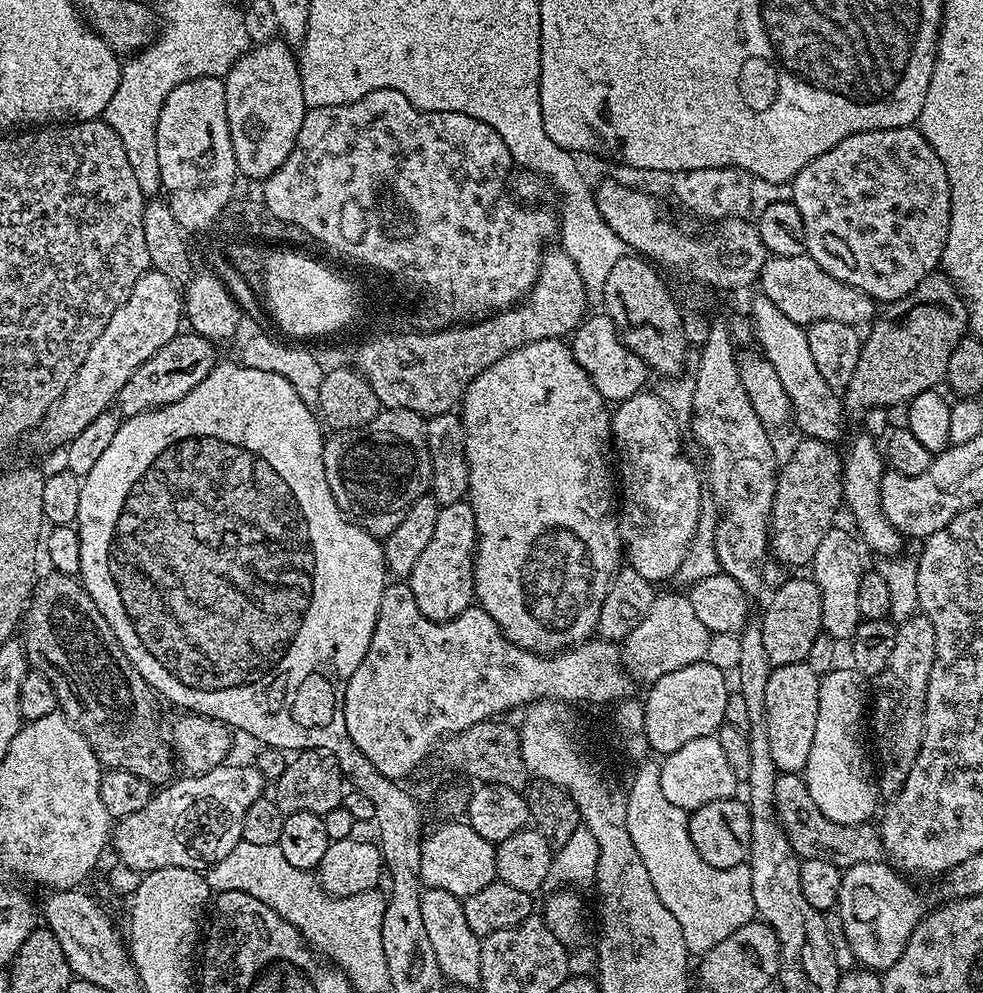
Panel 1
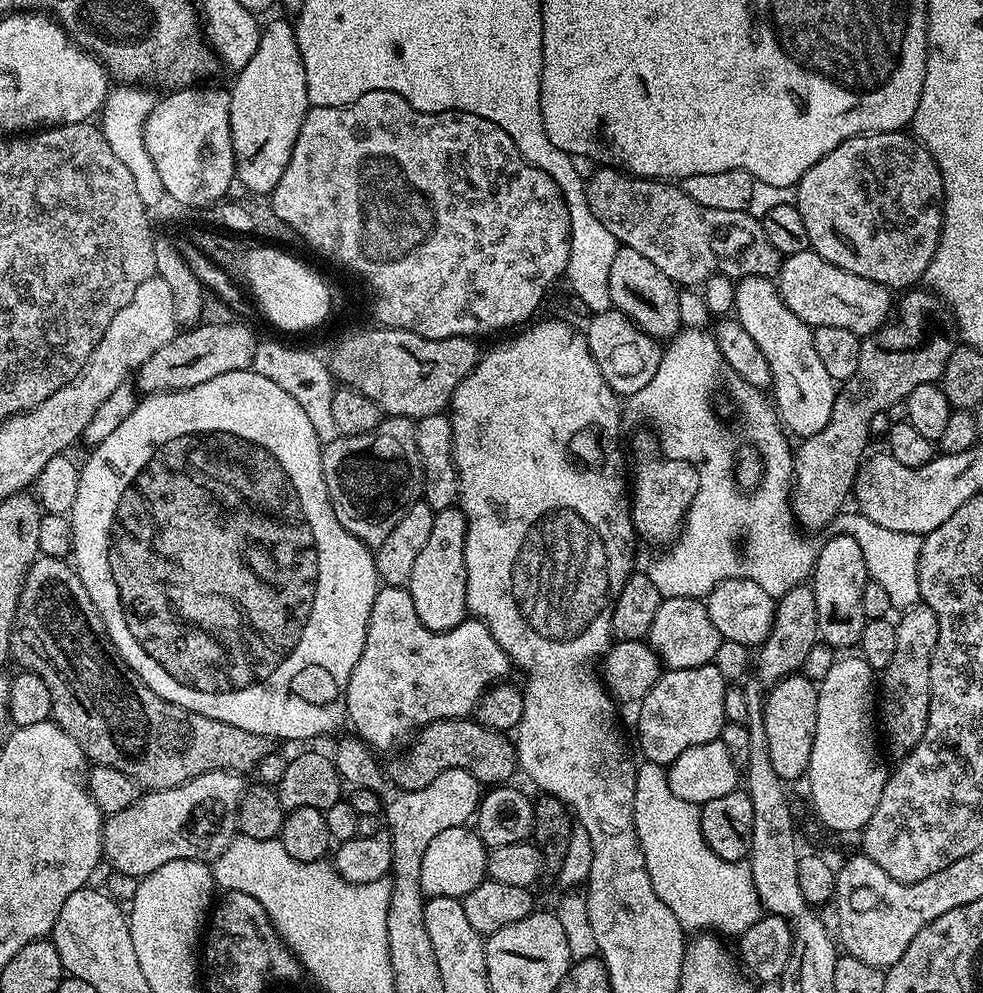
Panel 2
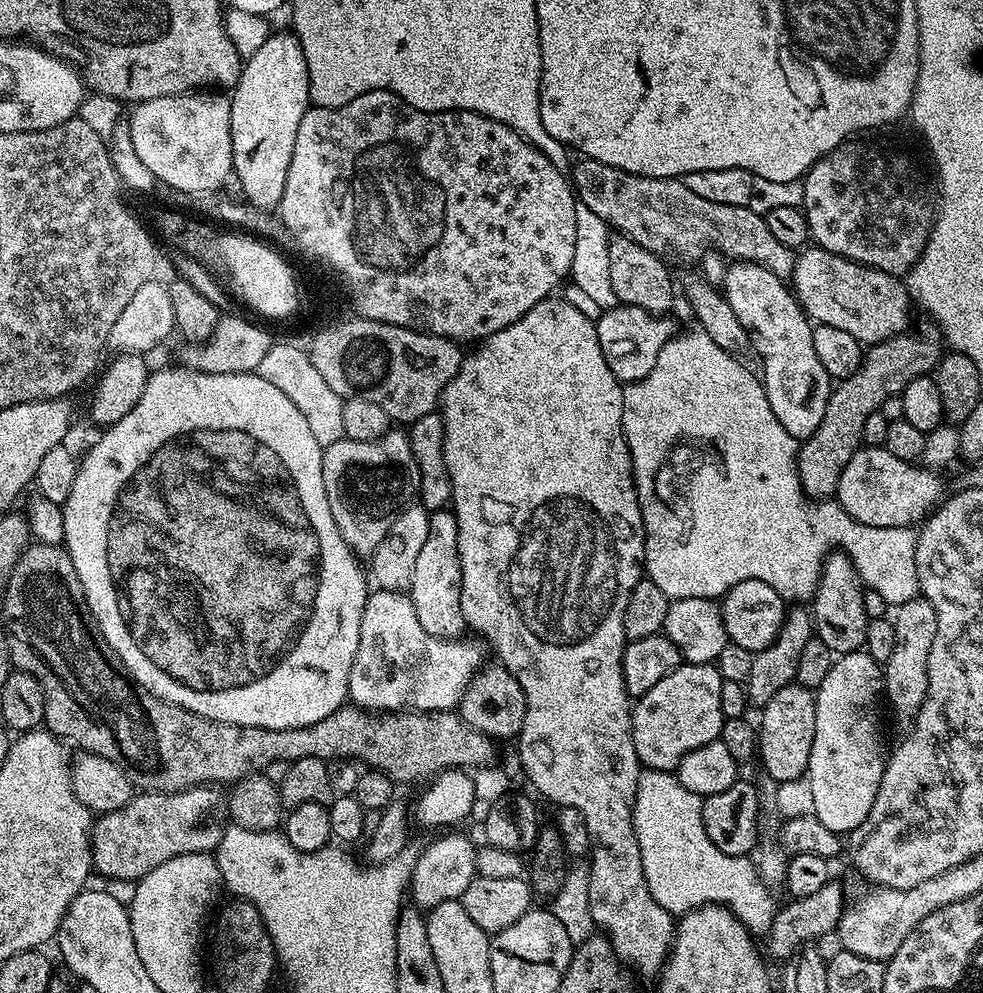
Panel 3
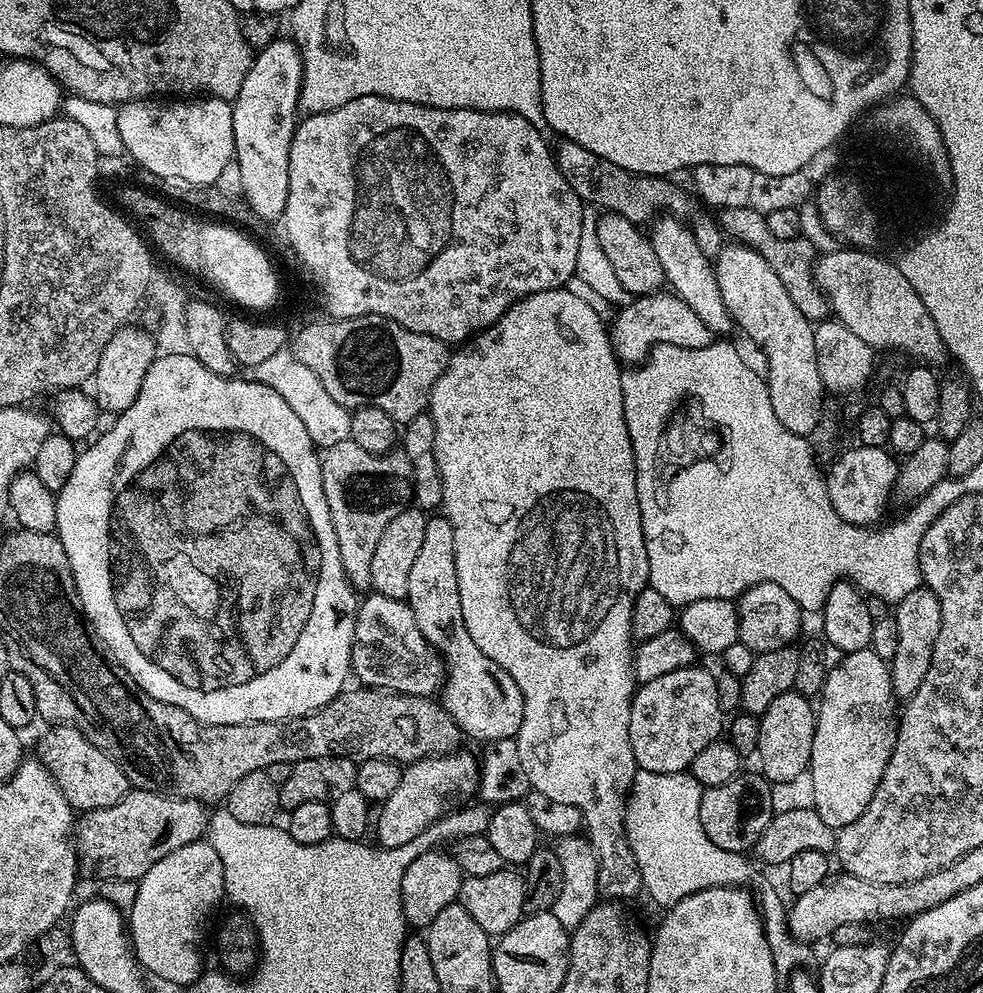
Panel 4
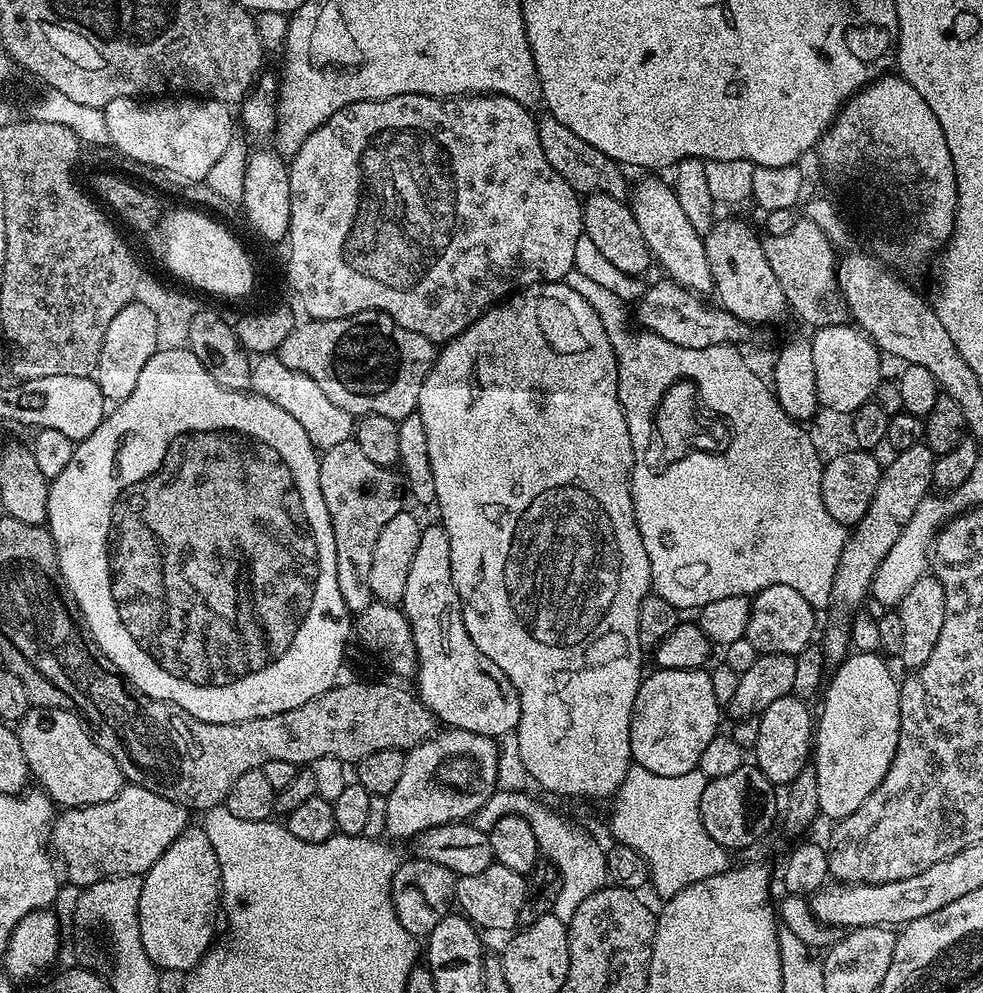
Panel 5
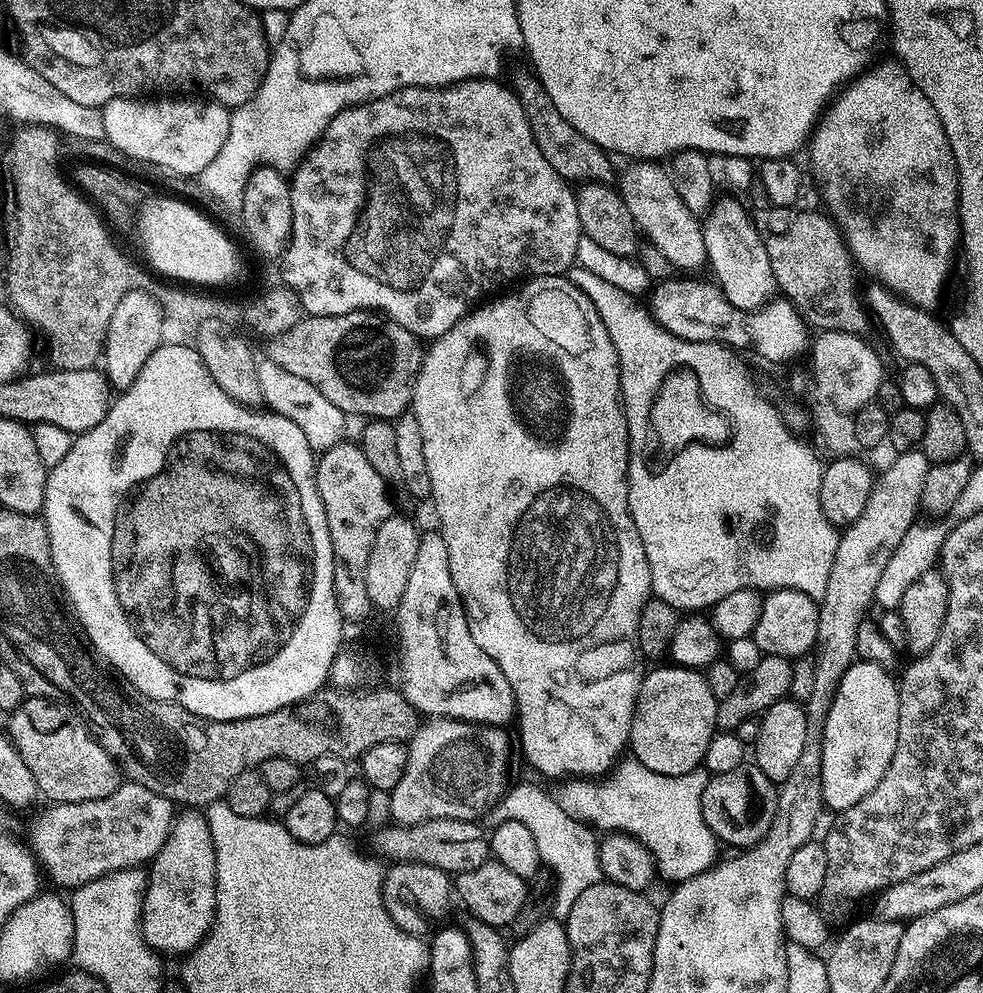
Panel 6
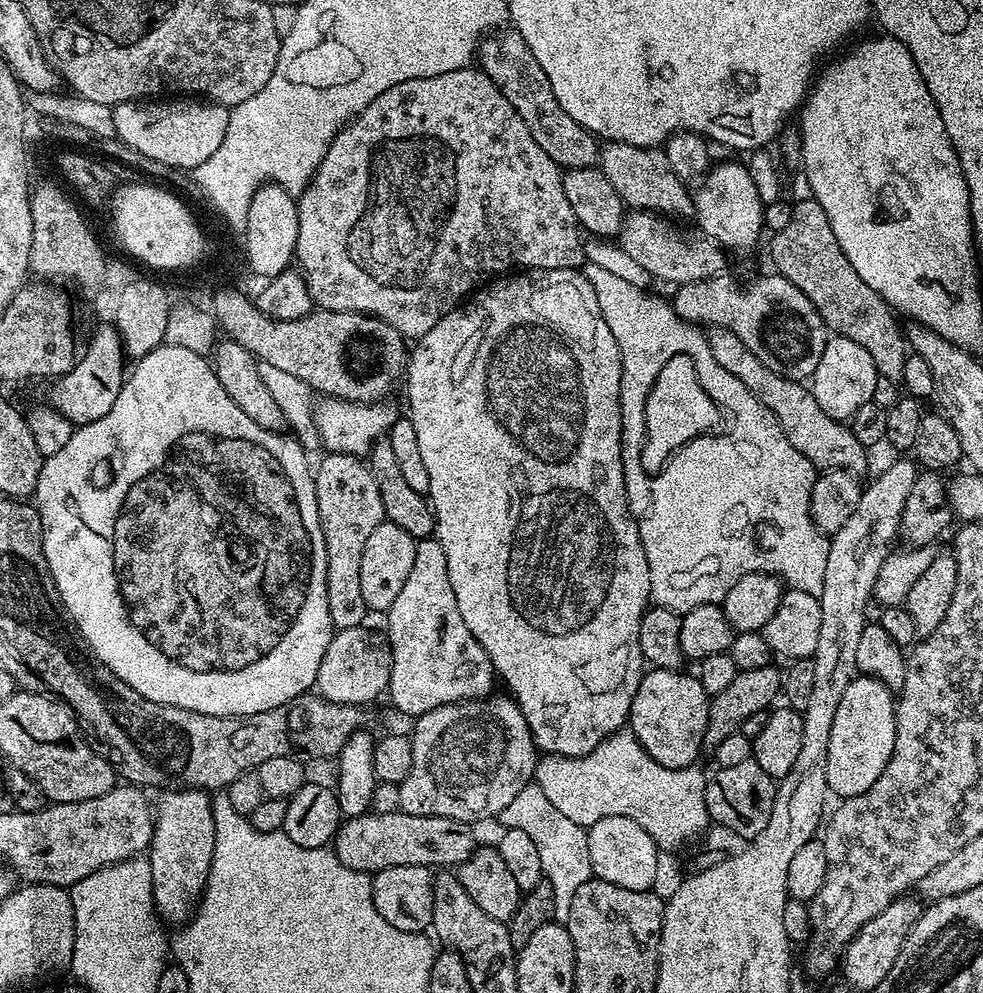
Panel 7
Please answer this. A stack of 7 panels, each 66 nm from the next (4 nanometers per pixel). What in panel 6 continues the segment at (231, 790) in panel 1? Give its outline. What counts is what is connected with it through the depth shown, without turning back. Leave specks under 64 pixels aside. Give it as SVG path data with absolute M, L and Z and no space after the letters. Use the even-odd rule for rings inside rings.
M121 782L106 798L48 807L52 808L33 822L27 843L43 875L67 890L111 872L147 865L162 850L174 819L172 801L131 782Z

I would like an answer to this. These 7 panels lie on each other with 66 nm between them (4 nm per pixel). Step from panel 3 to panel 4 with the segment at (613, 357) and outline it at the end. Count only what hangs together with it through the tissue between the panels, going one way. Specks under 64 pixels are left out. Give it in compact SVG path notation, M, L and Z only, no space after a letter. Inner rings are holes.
M668 290L637 296L629 304L623 305L611 317L610 335L612 352L624 366L635 366L647 360L657 344L704 348L714 340L714 334L708 329L706 322L702 322L702 318L698 318L698 314L694 314L694 310L690 310L690 306L682 302L682 298Z

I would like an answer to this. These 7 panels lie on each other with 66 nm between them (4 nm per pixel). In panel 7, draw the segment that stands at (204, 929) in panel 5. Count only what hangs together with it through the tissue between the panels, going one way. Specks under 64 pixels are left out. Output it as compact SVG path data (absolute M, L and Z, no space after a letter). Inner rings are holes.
M178 788L163 793L160 801L154 804L154 823L152 825L152 842L146 859L153 874L153 902L156 911L165 925L187 925L192 919L204 895L204 887L208 884L210 866L214 858L216 845L216 826L212 813L212 798L207 791L199 788Z

